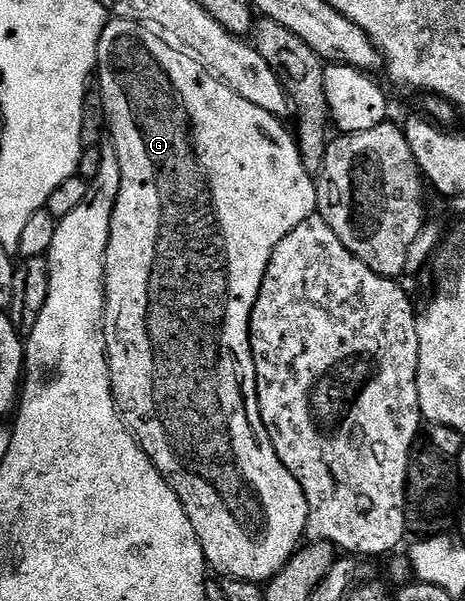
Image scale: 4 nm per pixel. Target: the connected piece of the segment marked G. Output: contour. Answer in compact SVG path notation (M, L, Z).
M117 16L111 17L109 21L107 21L104 32L100 36L100 44L98 45L96 86L104 100L106 120L108 123L108 138L116 148L116 156L120 160L120 196L116 200L116 208L112 212L112 220L110 221L110 235L108 236L108 248L106 249L106 317L102 319L102 330L106 333L106 359L108 360L108 368L110 369L110 383L112 384L112 392L114 393L114 403L116 404L118 413L122 415L122 422L125 424L126 429L130 431L130 435L138 442L138 447L147 454L152 460L152 464L164 476L166 483L176 492L180 504L184 504L184 512L188 512L188 520L192 520L192 528L196 528L196 536L200 540L200 548L204 548L207 567L209 567L213 573L215 570L216 573L222 574L218 576L221 576L223 579L235 578L236 580L244 580L245 582L265 584L286 567L291 556L303 545L306 521L310 515L310 509L308 508L308 500L304 496L304 488L300 488L296 476L292 476L292 472L288 472L288 468L284 468L280 456L276 456L276 448L272 448L272 440L268 436L268 432L264 428L264 420L260 416L254 353L250 347L250 317L252 316L252 308L258 299L258 293L262 287L262 281L266 275L270 257L272 256L272 252L276 252L276 244L280 244L280 240L284 240L284 236L288 236L288 232L292 232L292 228L296 228L296 224L304 224L304 220L308 220L311 214L317 211L318 187L315 179L304 168L295 135L291 133L291 131L289 134L289 132L282 127L285 125L283 125L279 119L268 112L264 112L264 108L256 108L256 104L244 100L244 96L232 92L232 88L228 88L222 81L215 78L193 54L187 54L185 50L171 44L161 33L155 32L151 27L143 26L140 22L133 22L127 18L119 18Z

